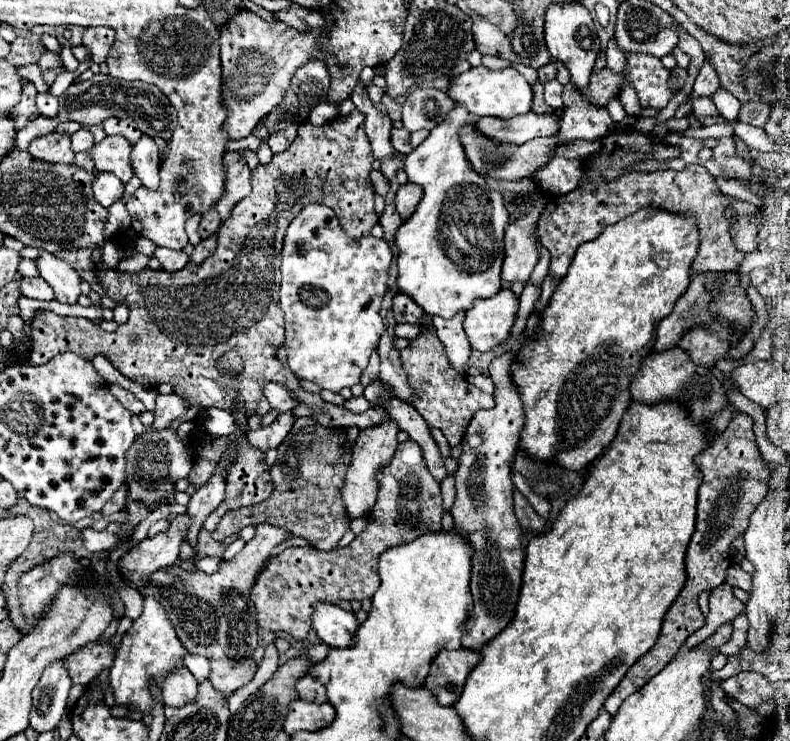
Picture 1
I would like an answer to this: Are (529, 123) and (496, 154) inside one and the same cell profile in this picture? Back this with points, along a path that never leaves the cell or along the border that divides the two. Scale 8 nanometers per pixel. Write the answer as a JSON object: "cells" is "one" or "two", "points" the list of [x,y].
{"cells":"two","points":[[480,132],[481,135],[488,136],[489,139],[497,143],[517,145],[522,145],[527,143],[527,141],[541,137],[550,137],[555,133]]}

